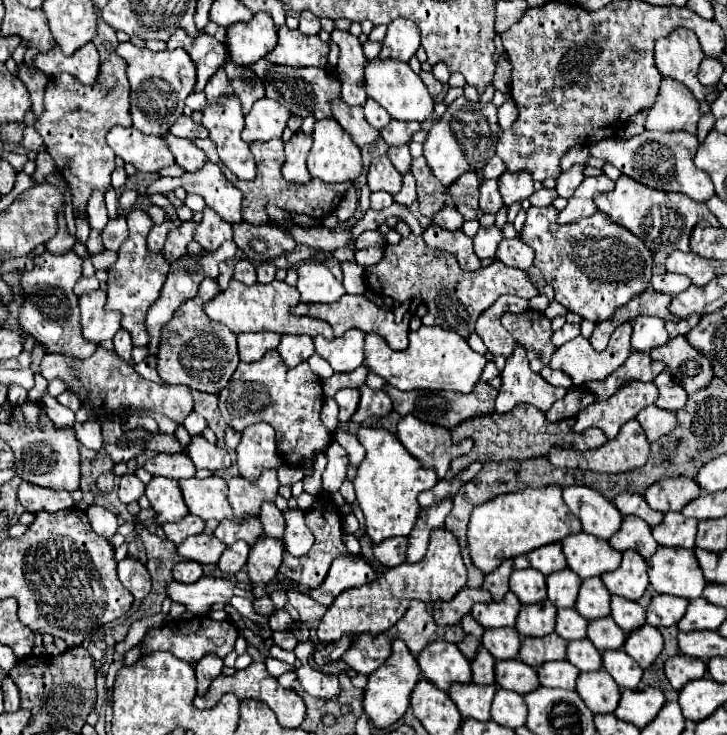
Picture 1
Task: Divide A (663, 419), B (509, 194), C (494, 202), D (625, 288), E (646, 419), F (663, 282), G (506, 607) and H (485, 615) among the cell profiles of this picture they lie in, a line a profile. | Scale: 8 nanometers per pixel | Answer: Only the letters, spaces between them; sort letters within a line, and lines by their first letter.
A E
B
C
D
F
G H

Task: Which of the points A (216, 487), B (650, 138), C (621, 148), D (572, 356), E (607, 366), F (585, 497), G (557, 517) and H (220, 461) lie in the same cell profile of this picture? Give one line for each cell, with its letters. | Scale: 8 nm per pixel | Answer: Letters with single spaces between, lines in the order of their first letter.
A
B C
D E
F
G
H

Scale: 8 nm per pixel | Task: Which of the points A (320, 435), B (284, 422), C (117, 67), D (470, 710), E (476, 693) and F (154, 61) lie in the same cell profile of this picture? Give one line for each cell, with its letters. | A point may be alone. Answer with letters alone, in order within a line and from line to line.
A B
C
D E
F

